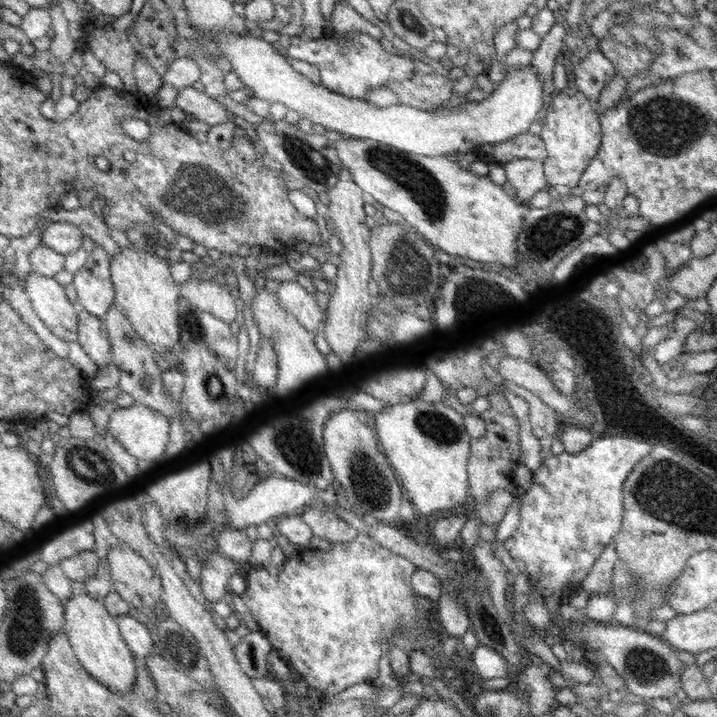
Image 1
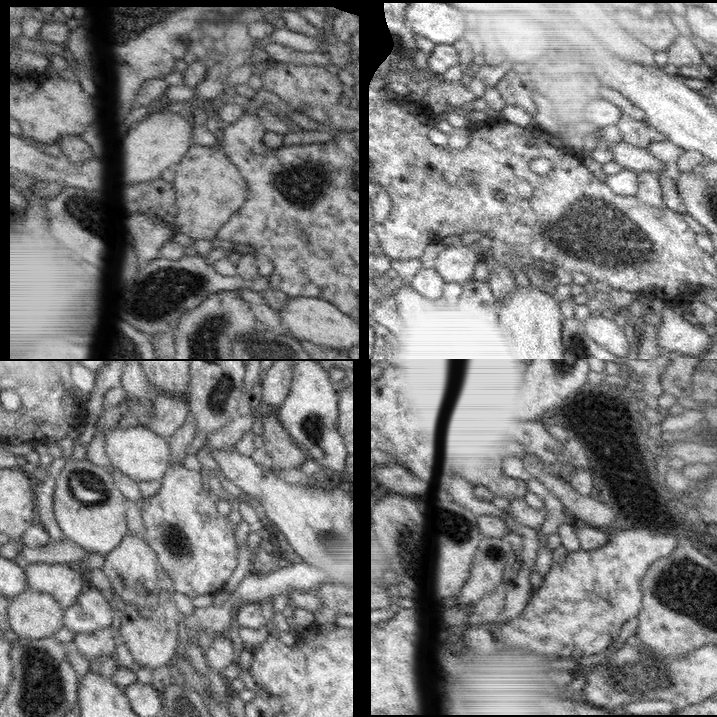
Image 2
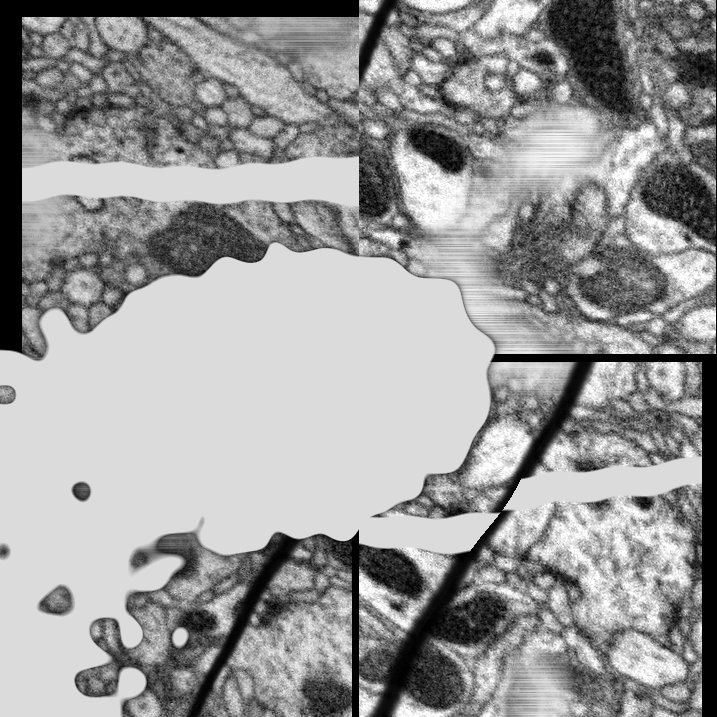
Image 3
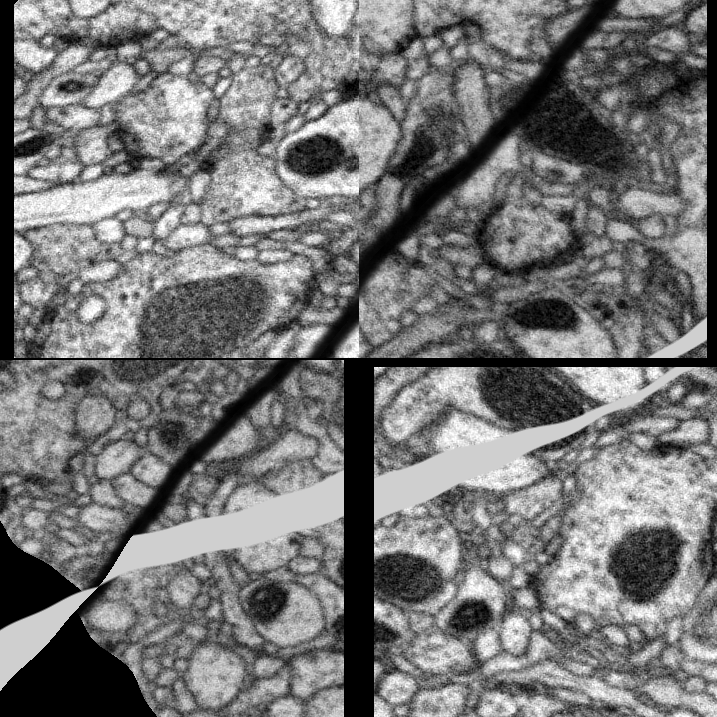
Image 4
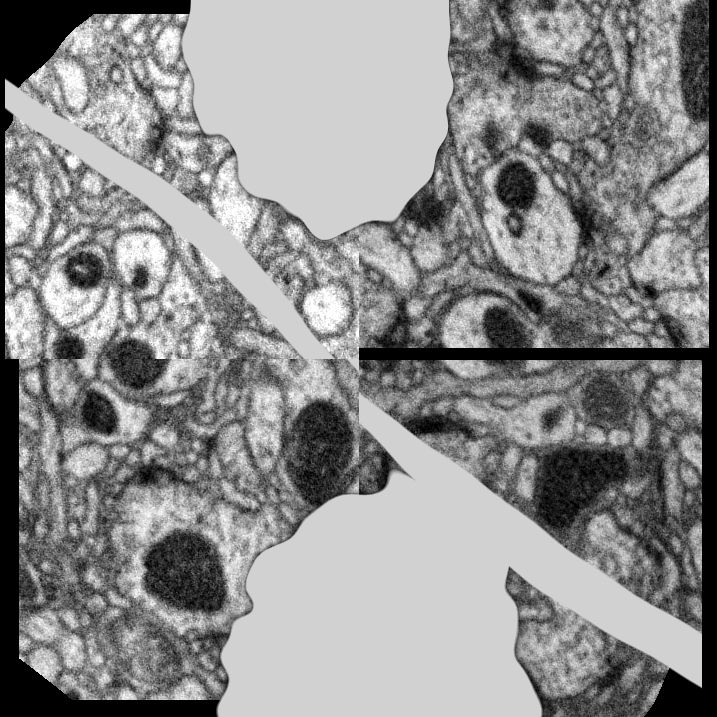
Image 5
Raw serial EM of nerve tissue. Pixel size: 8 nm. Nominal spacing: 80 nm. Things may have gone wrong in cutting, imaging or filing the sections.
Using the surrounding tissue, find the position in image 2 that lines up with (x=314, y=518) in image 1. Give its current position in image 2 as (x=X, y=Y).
(x=338, y=595)

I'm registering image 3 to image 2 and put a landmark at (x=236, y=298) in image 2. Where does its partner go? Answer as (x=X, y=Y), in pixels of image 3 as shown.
(x=550, y=625)

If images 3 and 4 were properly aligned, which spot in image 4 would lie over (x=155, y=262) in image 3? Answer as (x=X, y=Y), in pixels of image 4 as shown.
(x=140, y=386)

